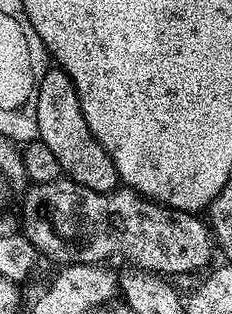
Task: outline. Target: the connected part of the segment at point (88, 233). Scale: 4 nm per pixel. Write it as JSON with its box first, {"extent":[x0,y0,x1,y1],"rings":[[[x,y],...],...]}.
{"extent":[22,177,214,276],"rings":[[[61,177],[61,182],[48,182],[46,184],[31,185],[23,201],[24,223],[22,232],[33,249],[40,255],[44,254],[52,258],[56,249],[60,246],[60,238],[68,238],[72,246],[73,259],[76,262],[100,264],[111,254],[117,254],[125,258],[125,263],[133,267],[146,270],[149,274],[161,276],[173,276],[172,274],[192,274],[200,270],[212,258],[214,254],[214,239],[211,229],[203,217],[186,210],[175,210],[169,206],[161,206],[159,202],[153,202],[151,198],[143,198],[137,190],[117,188],[108,194],[99,194],[90,188],[80,186],[71,178]]]}

